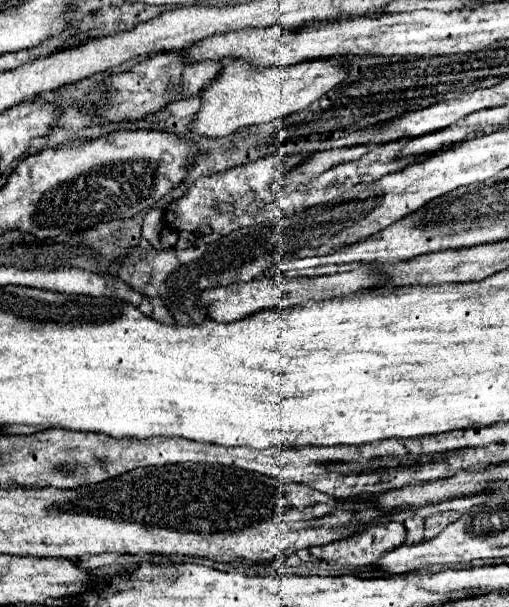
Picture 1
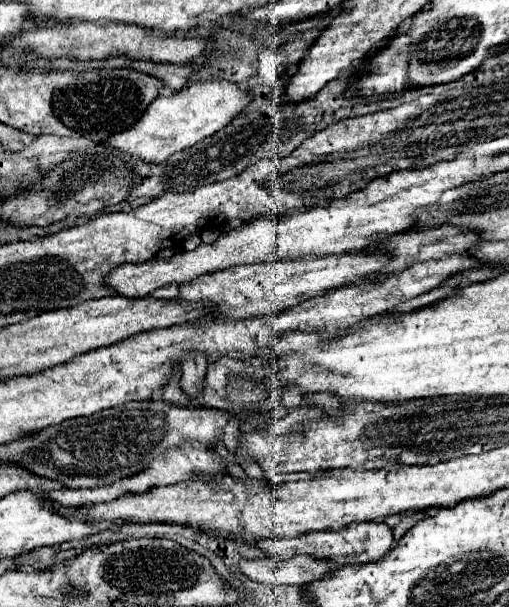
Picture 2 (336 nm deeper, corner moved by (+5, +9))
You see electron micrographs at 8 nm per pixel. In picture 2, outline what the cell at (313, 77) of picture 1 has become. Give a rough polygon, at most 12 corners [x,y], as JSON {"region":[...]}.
{"region":[[230,81],[156,97],[106,145],[162,163],[226,127],[250,99]]}

